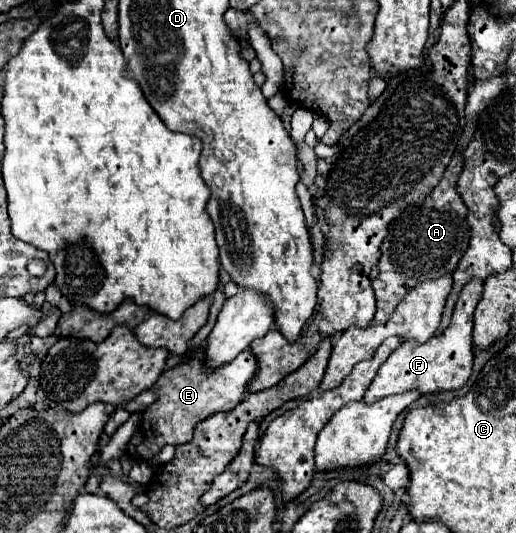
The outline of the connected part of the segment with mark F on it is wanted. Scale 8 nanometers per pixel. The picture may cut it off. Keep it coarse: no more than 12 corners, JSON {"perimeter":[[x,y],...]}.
{"perimeter":[[483,284],[459,294],[451,324],[401,344],[363,400],[459,390],[473,368],[473,310]]}

